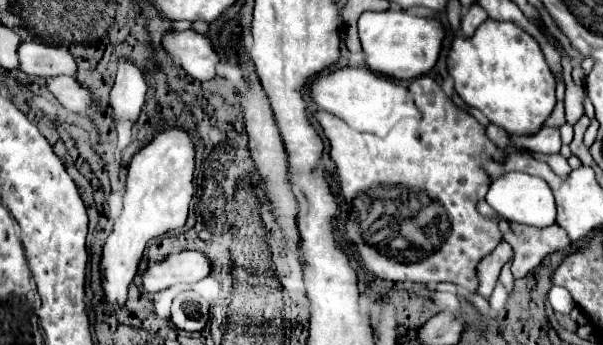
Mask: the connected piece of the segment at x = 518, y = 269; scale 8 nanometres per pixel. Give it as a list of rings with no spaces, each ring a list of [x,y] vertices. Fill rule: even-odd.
[[[479,201],[477,207],[483,215],[499,219],[503,239],[515,251],[515,257],[511,263],[511,273],[515,279],[523,279],[529,271],[539,267],[543,257],[557,253],[557,251],[567,251],[571,247],[571,241],[569,241],[565,229],[559,227],[557,223],[547,229],[531,229],[527,225],[515,225],[515,223],[503,219],[487,205],[487,201]]]

